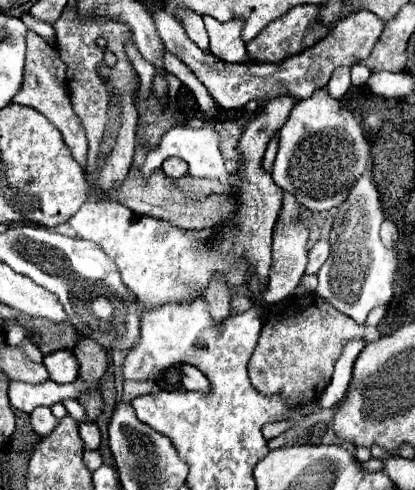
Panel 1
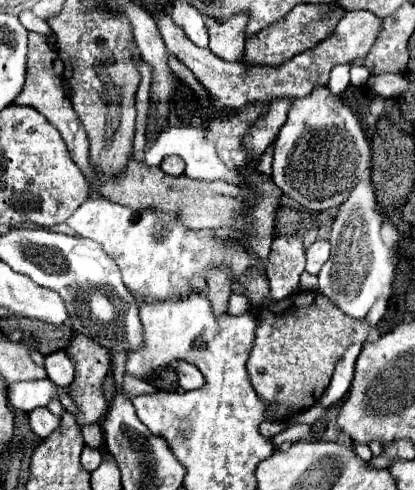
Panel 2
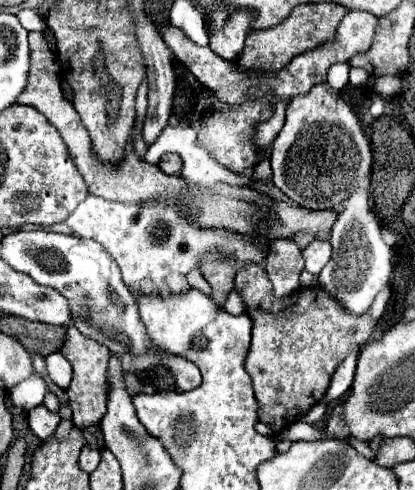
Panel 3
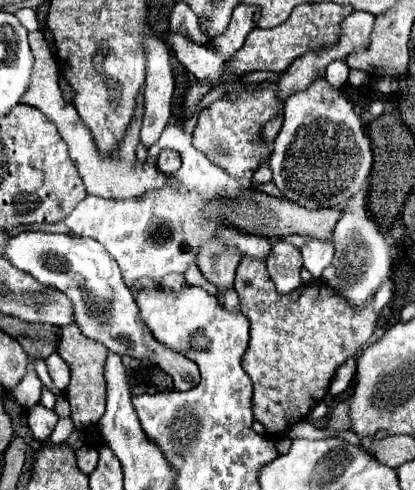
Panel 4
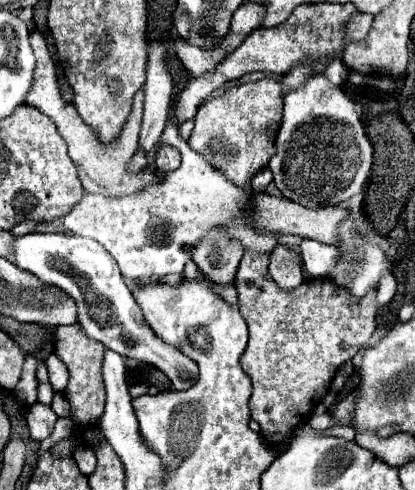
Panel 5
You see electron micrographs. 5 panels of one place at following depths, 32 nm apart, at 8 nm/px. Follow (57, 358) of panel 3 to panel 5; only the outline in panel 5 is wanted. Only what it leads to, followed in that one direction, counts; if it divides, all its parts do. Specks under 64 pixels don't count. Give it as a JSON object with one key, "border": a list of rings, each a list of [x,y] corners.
{"border":[[[50,354],[46,358],[46,366],[48,366],[52,388],[62,392],[66,388],[66,384],[68,384],[68,368],[66,368],[66,364],[56,354]]]}

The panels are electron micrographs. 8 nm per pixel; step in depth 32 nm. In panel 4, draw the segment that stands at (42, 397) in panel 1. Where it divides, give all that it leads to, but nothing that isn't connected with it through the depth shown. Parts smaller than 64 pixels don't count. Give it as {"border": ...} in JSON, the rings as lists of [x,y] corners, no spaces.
{"border":[[[30,358],[26,378],[24,378],[10,394],[12,394],[12,398],[14,398],[14,402],[16,402],[18,406],[22,406],[22,408],[32,408],[32,406],[40,404],[42,388],[44,388],[44,384],[42,384],[40,378],[36,376],[33,359]]]}

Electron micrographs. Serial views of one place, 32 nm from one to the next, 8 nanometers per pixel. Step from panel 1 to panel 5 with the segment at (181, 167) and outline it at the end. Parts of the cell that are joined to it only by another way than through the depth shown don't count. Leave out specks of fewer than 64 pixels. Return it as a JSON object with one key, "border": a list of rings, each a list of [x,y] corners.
{"border":[[[162,146],[156,154],[156,170],[166,174],[180,166],[180,152],[172,146]]]}

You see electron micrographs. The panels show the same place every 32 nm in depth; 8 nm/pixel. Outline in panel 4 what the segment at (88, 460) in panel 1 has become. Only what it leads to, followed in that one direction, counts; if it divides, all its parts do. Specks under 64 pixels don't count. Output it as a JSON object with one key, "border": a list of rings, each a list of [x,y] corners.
{"border":[[[84,444],[82,448],[78,448],[76,456],[78,456],[78,468],[84,474],[90,474],[98,466],[98,450],[90,444]]]}

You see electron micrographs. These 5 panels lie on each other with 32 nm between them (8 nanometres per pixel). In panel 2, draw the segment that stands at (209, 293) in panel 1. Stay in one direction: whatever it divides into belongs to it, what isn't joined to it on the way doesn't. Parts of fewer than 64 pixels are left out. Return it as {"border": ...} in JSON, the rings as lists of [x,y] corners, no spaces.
{"border":[[[212,268],[208,272],[208,292],[204,294],[210,304],[212,312],[216,316],[222,316],[228,312],[228,298],[232,294],[232,282],[230,282],[230,272],[224,268]]]}

